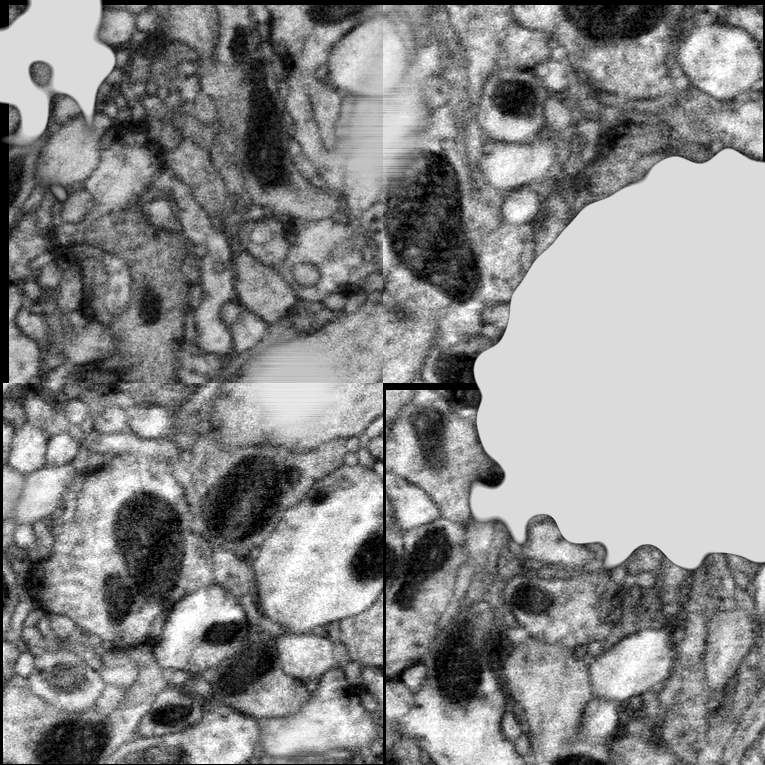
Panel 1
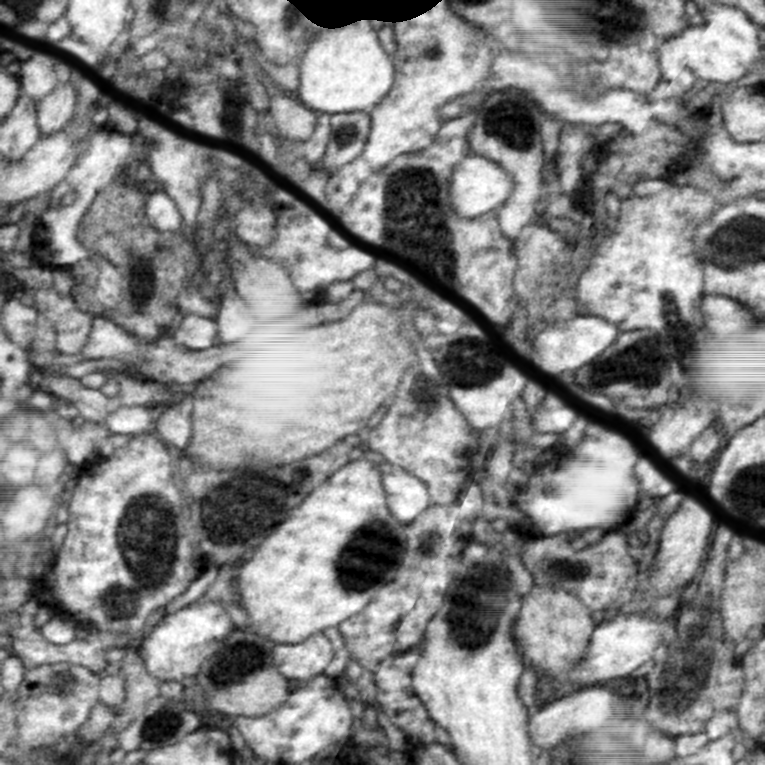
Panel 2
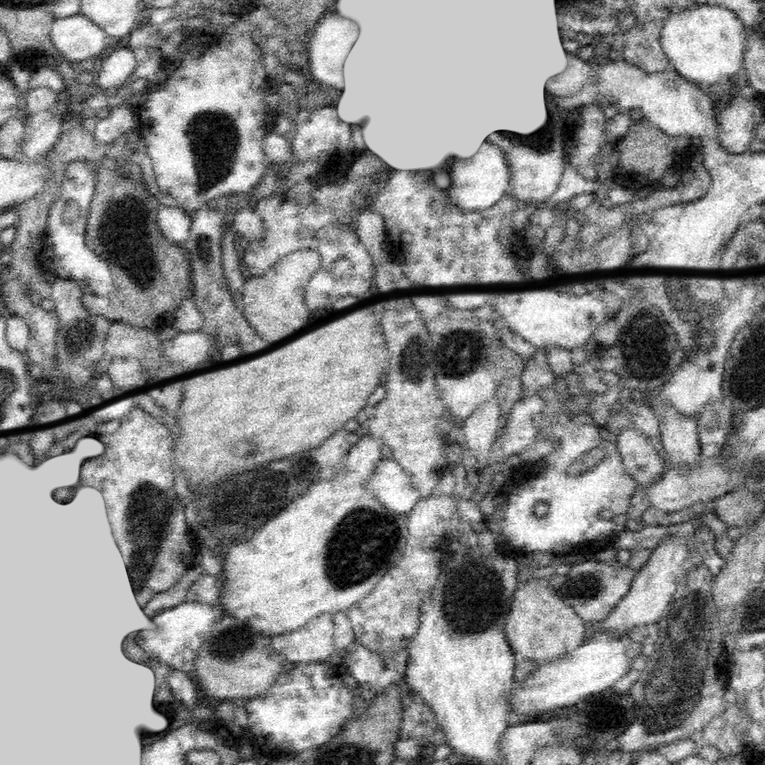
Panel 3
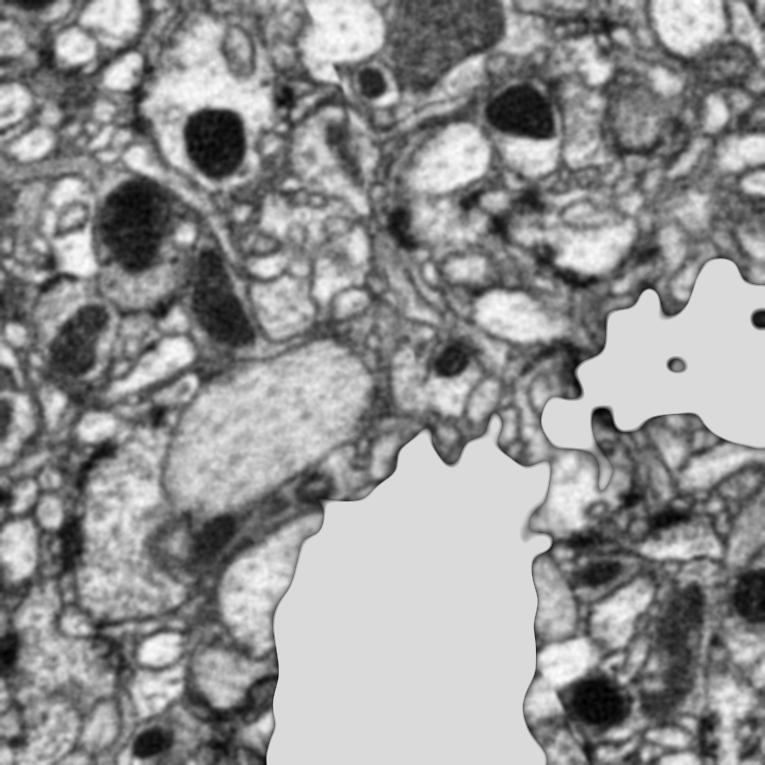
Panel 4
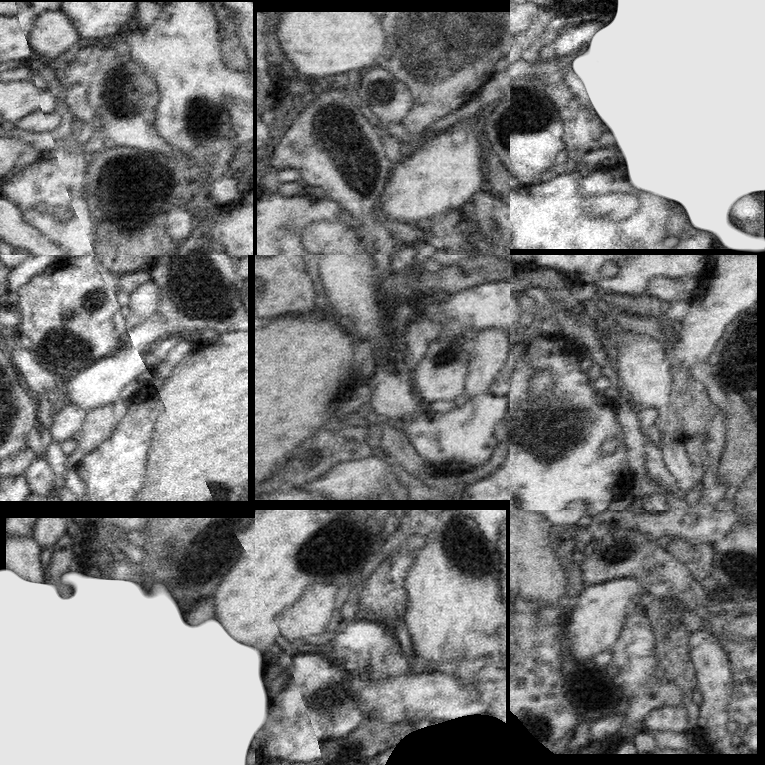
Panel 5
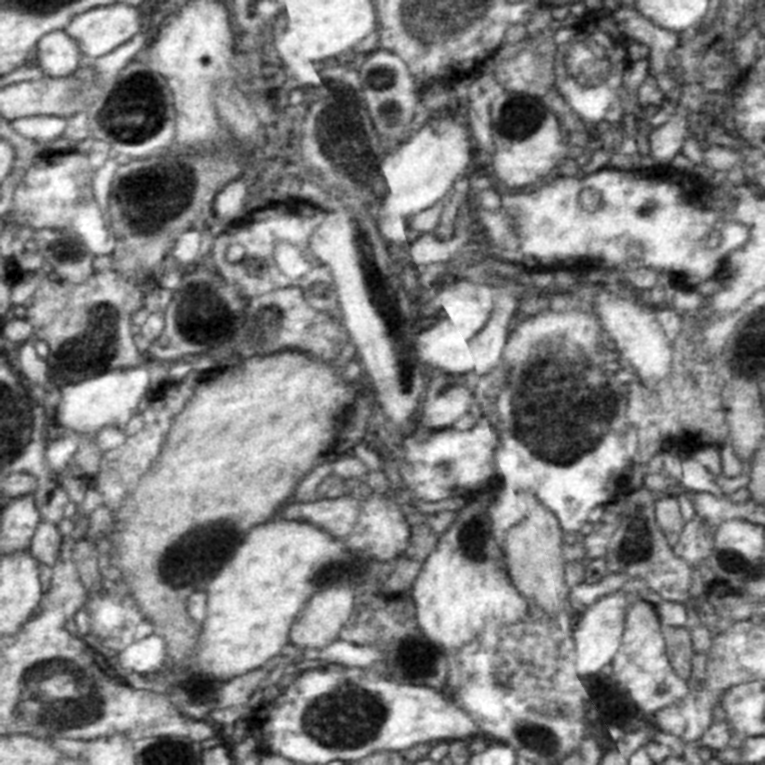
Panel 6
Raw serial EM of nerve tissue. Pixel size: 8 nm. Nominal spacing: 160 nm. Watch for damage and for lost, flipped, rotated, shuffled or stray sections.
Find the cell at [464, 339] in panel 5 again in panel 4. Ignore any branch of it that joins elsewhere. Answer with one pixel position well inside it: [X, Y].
[484, 400]

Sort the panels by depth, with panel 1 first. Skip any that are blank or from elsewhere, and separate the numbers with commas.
1, 2, 3, 4, 5, 6

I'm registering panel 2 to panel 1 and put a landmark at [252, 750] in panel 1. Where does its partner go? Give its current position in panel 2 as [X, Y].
[246, 759]

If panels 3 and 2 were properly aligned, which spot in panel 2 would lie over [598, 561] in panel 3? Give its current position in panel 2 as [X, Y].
[615, 539]

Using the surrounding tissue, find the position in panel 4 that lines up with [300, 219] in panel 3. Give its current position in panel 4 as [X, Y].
[302, 220]

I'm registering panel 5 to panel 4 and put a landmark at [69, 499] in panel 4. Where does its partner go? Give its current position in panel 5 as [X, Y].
[61, 487]

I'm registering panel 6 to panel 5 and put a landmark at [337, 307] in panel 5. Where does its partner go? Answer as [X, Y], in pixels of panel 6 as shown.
[347, 338]

